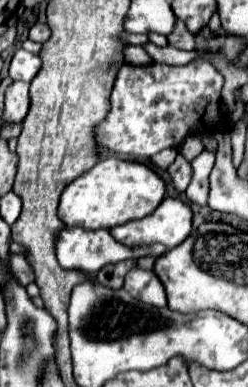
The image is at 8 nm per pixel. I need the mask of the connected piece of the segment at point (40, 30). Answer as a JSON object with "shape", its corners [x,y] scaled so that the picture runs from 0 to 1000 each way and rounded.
{"shape":[[[141,59],[117,75],[117,101],[149,106],[149,111],[181,111],[198,101],[198,70],[181,59]]]}

